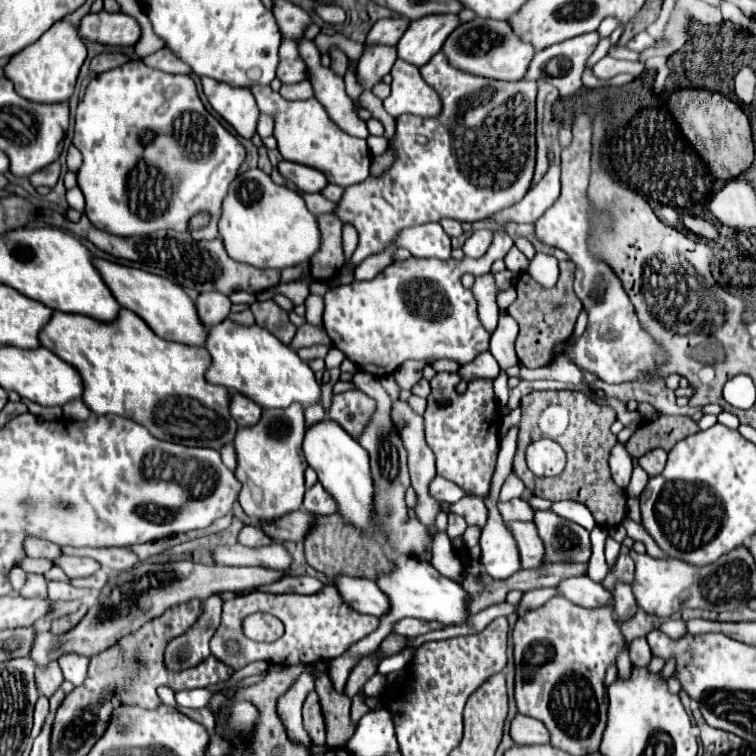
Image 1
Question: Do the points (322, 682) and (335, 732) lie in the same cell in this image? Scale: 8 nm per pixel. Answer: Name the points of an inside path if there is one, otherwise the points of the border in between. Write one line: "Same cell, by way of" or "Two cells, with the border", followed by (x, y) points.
Same cell, by way of (328, 707)

